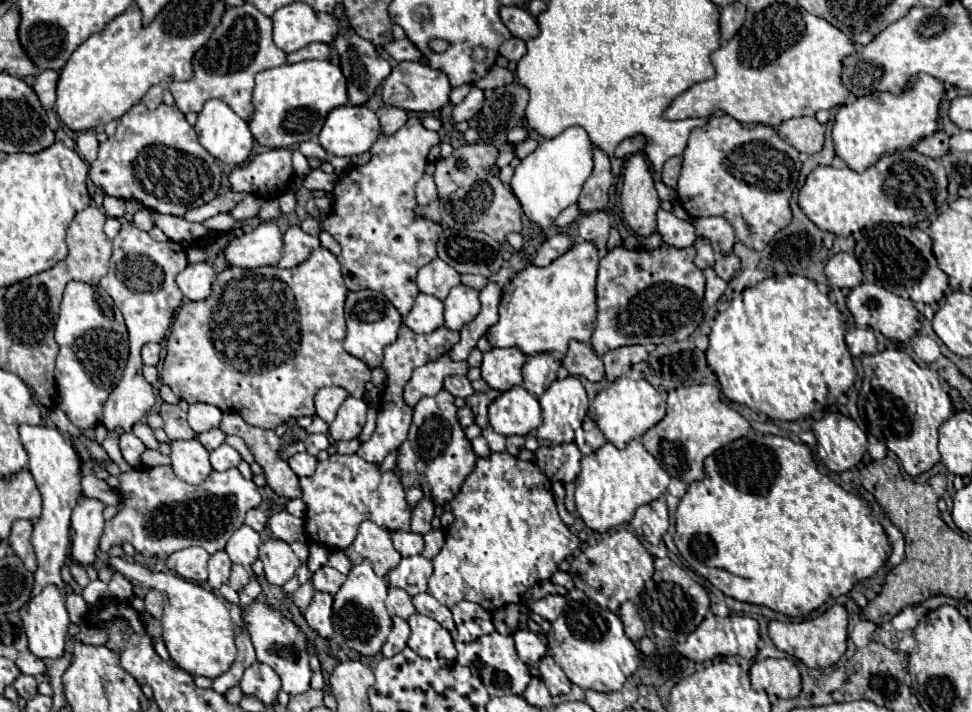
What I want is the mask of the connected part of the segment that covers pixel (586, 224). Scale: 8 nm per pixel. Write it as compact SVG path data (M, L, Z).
M604 211L584 213L578 223L578 233L586 241L594 241L598 247L604 247L610 233L610 219Z

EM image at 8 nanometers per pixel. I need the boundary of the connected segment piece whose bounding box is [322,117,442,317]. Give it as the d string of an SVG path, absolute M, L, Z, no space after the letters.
M410 117L402 129L392 135L380 135L370 149L370 161L362 167L352 167L346 175L342 175L332 191L334 205L332 213L324 219L322 229L326 229L342 247L340 263L342 263L342 277L350 291L360 289L374 289L384 293L400 315L408 315L416 295L420 293L416 287L416 273L420 267L428 265L436 259L436 243L442 235L442 227L428 219L414 219L414 185L424 175L424 167L428 161L430 147L440 145L440 135L436 131L428 131L422 125L420 117Z

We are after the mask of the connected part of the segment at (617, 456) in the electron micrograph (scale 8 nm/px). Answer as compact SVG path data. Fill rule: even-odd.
M640 441L628 443L626 449L616 449L612 443L602 445L598 451L582 457L582 471L576 477L576 511L586 527L598 533L628 523L634 517L636 507L650 503L664 495L670 477L656 463L656 459L644 449Z

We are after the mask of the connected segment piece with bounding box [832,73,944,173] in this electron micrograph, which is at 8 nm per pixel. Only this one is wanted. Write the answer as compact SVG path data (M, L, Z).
M916 75L914 85L910 85L900 95L892 95L888 91L874 91L872 95L858 97L854 103L842 105L834 117L834 147L836 155L844 159L844 163L862 173L872 167L882 155L890 155L896 151L906 151L916 147L920 139L932 135L938 129L938 113L944 97L944 83L940 83L932 75Z

